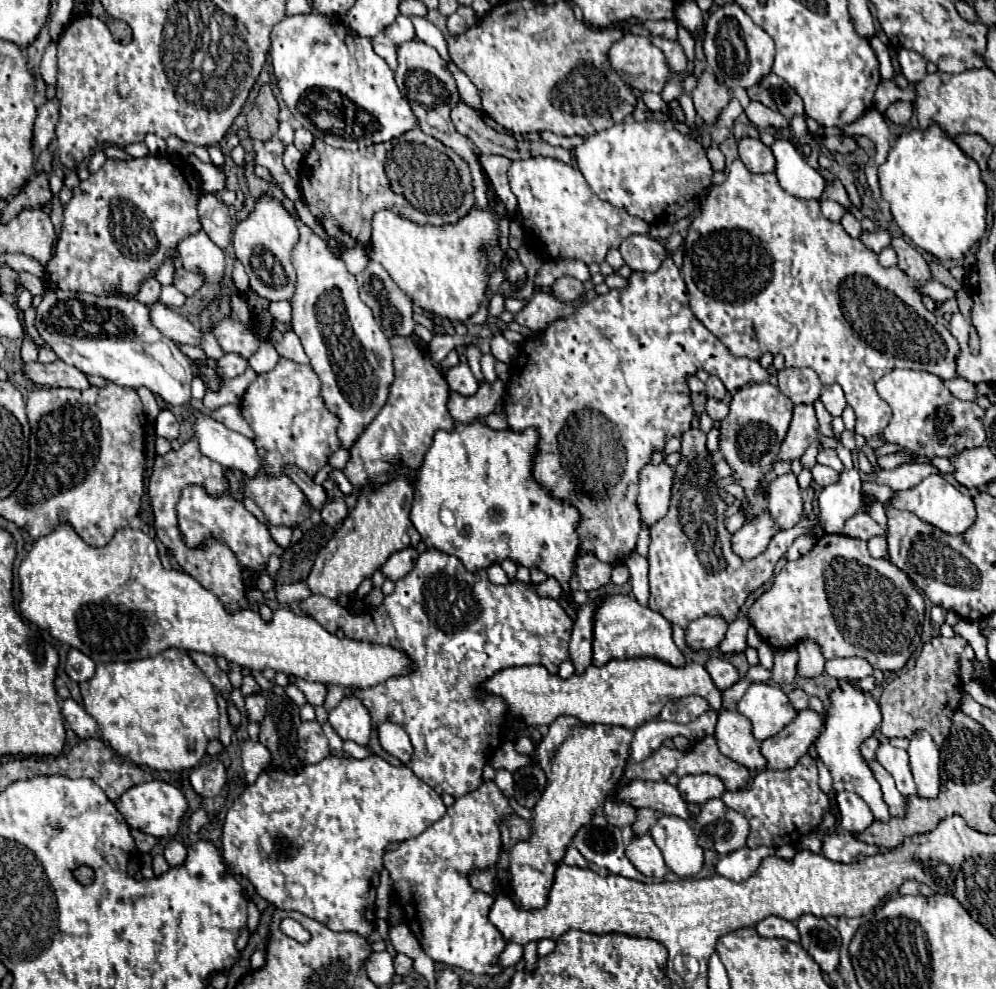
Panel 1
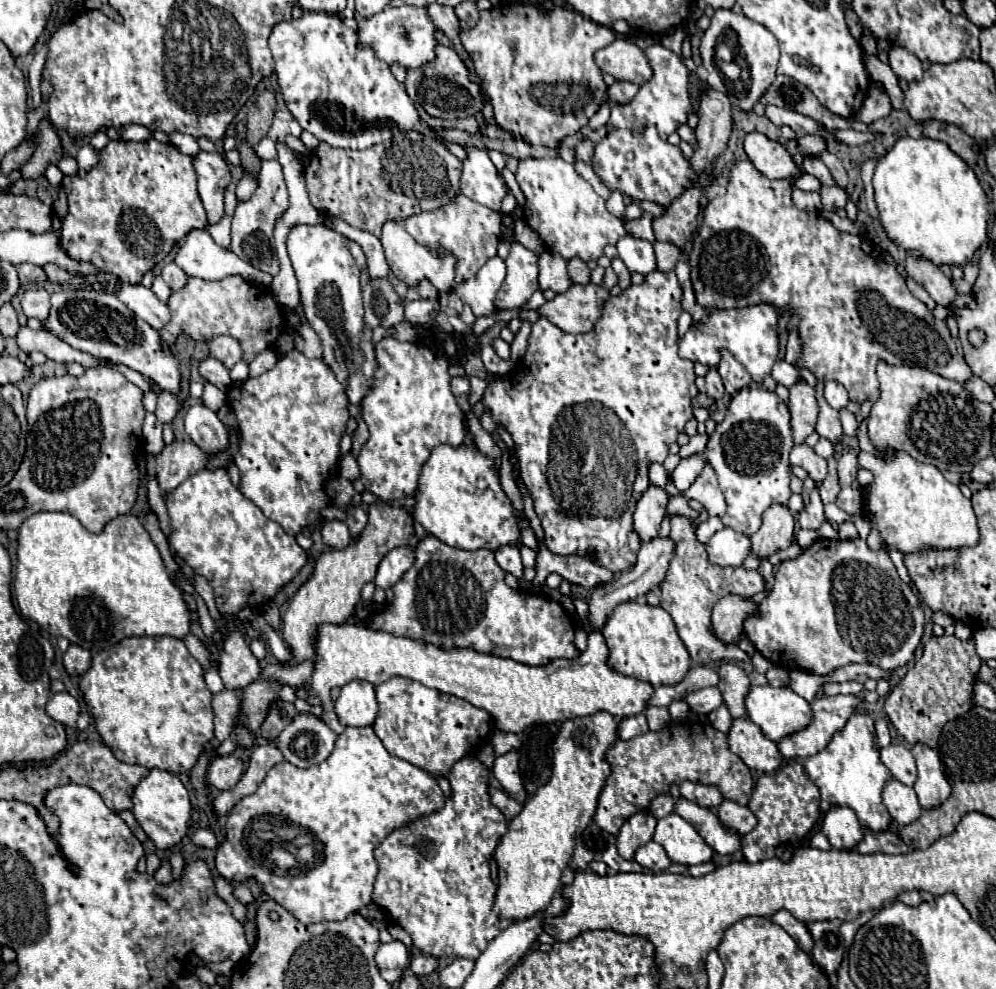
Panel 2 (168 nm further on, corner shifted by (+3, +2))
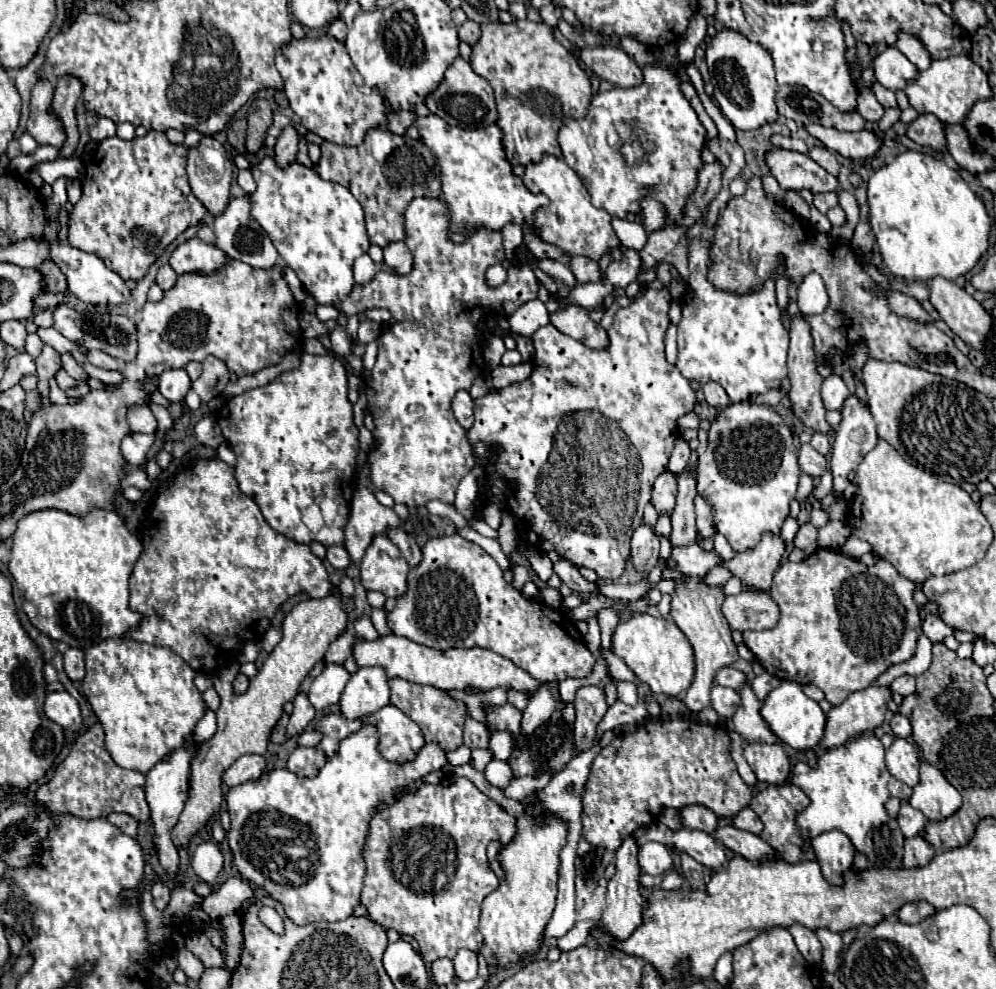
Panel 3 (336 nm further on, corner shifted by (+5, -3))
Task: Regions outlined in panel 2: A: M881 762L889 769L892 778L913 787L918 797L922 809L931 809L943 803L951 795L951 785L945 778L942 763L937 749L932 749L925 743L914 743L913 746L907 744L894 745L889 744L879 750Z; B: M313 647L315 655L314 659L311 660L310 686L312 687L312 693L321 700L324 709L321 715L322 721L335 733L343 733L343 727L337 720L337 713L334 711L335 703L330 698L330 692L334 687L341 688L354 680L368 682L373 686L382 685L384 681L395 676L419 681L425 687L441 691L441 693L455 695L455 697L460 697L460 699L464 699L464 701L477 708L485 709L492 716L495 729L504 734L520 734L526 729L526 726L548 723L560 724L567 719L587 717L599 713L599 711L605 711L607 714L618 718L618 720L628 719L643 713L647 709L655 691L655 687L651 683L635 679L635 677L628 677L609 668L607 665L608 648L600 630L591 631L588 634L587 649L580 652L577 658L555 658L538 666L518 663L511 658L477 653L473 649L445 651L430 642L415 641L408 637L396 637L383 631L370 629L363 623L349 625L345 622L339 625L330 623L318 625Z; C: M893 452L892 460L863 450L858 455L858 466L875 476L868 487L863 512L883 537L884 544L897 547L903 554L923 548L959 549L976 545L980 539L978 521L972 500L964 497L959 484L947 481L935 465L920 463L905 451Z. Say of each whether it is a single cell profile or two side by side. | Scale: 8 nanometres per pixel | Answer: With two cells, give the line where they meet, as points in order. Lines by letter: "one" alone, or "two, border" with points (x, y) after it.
A: two, border (909, 746), (917, 772), (912, 786)
B: one
C: one

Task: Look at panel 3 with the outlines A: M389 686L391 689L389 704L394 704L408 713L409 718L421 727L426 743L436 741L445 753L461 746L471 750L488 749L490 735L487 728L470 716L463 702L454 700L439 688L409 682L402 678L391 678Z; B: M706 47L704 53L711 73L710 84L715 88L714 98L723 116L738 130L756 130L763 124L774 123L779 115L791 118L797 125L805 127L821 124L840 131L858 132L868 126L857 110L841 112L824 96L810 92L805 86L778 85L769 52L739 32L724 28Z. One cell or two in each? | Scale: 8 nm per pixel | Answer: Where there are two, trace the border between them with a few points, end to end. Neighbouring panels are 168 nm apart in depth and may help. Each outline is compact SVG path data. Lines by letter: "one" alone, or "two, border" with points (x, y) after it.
A: two, border (467, 712), (462, 722), (462, 745)
B: two, border (778, 85), (775, 91), (775, 102), (777, 111), (780, 114)

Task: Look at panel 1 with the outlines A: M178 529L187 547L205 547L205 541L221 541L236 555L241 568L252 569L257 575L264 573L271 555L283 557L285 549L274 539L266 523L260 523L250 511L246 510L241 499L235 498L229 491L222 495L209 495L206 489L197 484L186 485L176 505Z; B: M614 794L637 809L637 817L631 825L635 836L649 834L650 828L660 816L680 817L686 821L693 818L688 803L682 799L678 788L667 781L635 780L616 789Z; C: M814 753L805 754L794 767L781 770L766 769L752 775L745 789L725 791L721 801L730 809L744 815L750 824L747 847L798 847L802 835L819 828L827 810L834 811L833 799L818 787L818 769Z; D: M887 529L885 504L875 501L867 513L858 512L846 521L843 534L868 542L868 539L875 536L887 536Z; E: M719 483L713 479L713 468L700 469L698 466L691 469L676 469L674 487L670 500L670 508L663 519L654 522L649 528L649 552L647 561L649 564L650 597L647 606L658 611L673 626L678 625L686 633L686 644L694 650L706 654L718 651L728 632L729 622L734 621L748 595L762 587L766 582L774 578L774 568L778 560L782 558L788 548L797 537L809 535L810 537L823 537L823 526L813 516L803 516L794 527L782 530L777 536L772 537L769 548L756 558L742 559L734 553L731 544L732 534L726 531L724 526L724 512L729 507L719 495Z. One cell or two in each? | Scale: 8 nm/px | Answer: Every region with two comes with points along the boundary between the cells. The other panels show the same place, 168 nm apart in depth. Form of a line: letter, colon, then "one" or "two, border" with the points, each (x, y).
A: one
B: two, border (637, 810), (640, 807), (650, 807), (661, 815)
C: one
D: two, border (866, 513), (876, 521), (886, 530)
E: two, border (728, 622), (720, 615), (705, 615), (694, 618), (685, 629)

